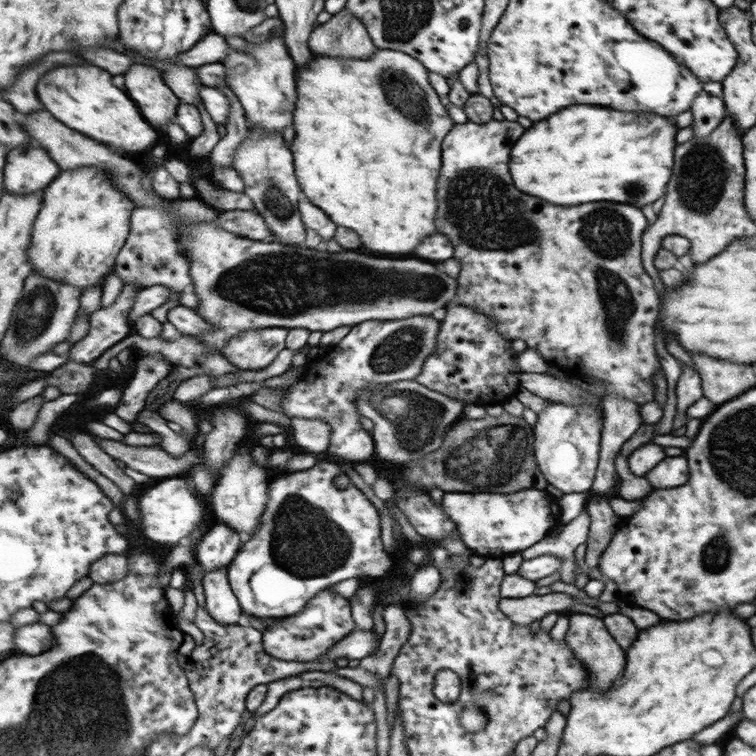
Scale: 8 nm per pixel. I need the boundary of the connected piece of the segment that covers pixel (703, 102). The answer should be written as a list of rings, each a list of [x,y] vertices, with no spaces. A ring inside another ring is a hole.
[[[703,91],[695,98],[694,104],[690,108],[694,122],[694,137],[704,138],[710,135],[726,118],[726,105],[723,98],[710,95]]]

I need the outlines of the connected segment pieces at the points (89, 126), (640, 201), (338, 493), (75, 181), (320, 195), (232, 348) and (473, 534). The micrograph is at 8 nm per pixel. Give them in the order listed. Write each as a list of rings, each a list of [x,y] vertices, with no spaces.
[[[68,66],[68,68],[60,68],[50,72],[42,84],[38,86],[40,98],[42,102],[48,106],[48,110],[52,110],[56,114],[56,118],[60,118],[62,122],[68,122],[68,126],[72,126],[74,130],[80,130],[82,134],[88,134],[100,142],[104,142],[106,146],[112,148],[120,148],[128,154],[140,154],[144,150],[148,150],[150,146],[156,144],[158,140],[158,132],[156,128],[142,116],[138,104],[118,86],[114,86],[114,76],[98,66]]]
[[[570,106],[562,110],[562,114],[552,114],[542,122],[536,122],[528,128],[528,134],[520,138],[520,146],[512,150],[510,170],[516,174],[516,186],[524,190],[524,194],[532,194],[544,198],[546,202],[558,206],[576,206],[586,202],[626,202],[642,208],[658,200],[668,180],[674,174],[674,122],[656,114],[632,114],[618,112],[600,106]]]
[[[320,462],[312,470],[283,472],[272,479],[272,500],[264,514],[264,525],[259,533],[245,539],[240,554],[229,566],[233,589],[247,614],[262,619],[295,617],[311,605],[316,594],[329,589],[331,585],[356,577],[372,582],[385,575],[390,568],[390,560],[384,554],[384,544],[380,538],[378,510],[362,490],[354,486],[338,490],[332,484],[338,474],[340,468],[336,464]]]
[[[100,168],[68,170],[45,194],[44,210],[40,214],[40,222],[36,222],[36,246],[32,246],[32,264],[36,266],[36,272],[48,274],[48,278],[55,282],[80,286],[82,291],[98,284],[104,285],[108,274],[115,271],[120,253],[131,236],[132,212],[136,210],[136,204],[120,192]]]
[[[381,50],[370,59],[340,59],[327,58],[316,55],[315,60],[308,64],[302,74],[299,74],[299,104],[296,106],[295,126],[296,138],[292,143],[295,154],[296,172],[303,192],[310,200],[319,206],[338,226],[348,226],[350,230],[356,230],[362,240],[362,248],[378,252],[378,254],[408,254],[412,252],[424,238],[436,234],[434,218],[438,210],[436,200],[436,182],[438,172],[442,166],[442,140],[446,140],[448,130],[453,128],[454,122],[450,120],[446,108],[440,104],[434,88],[428,82],[428,70],[411,55],[404,55],[403,51]]]
[[[258,328],[234,336],[224,355],[243,370],[262,370],[274,364],[278,354],[287,348],[291,328]]]
[[[522,490],[513,494],[490,492],[446,491],[442,507],[456,522],[459,538],[467,548],[484,556],[502,556],[522,552],[540,542],[560,520],[558,499],[546,491]]]

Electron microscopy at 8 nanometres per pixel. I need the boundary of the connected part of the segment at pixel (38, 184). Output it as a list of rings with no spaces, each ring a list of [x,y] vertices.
[[[30,144],[11,150],[7,168],[8,190],[14,194],[36,194],[48,188],[62,172],[48,150]]]

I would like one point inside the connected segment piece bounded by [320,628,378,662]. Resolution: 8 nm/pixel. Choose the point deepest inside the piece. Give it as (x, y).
(359, 643)

